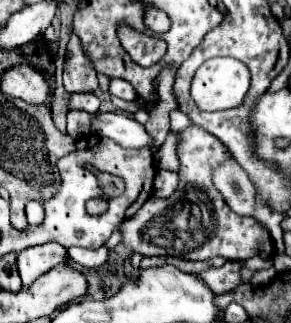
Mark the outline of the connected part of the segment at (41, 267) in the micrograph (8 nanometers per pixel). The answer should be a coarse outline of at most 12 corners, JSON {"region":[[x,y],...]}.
{"region":[[56,242],[18,252],[22,284],[64,262],[66,248]]}

